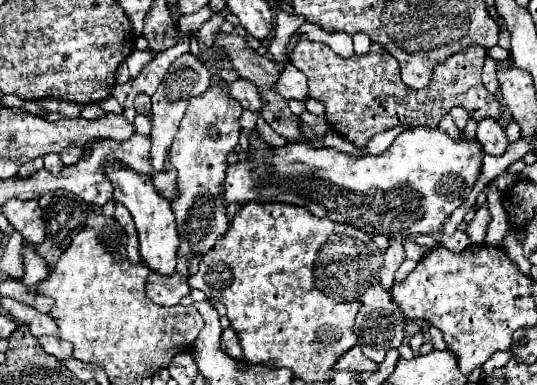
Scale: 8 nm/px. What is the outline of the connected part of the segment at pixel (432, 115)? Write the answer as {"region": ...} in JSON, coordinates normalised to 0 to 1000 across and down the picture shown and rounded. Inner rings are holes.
{"region":[[[559,88],[559,104],[551,109],[547,130],[540,135],[540,161],[562,182],[574,203],[574,223],[577,223],[577,249],[596,260],[607,281],[607,312],[618,327],[618,338],[626,338],[629,348],[637,348],[641,358],[648,358],[659,379],[682,379],[685,364],[704,348],[715,343],[723,332],[734,332],[741,322],[756,322],[756,327],[801,327],[812,332],[816,312],[838,291],[842,275],[860,275],[872,286],[872,296],[883,312],[898,312],[905,301],[912,306],[931,306],[931,270],[924,260],[920,244],[912,244],[898,208],[894,208],[894,187],[898,187],[898,161],[905,151],[905,125],[898,119],[872,119],[849,140],[842,140],[831,161],[816,166],[808,177],[808,197],[804,213],[797,218],[793,234],[764,234],[749,208],[745,208],[745,177],[741,161],[734,156],[734,145],[726,145],[708,114],[693,114],[685,140],[678,145],[652,145],[652,151],[637,151],[629,140],[622,140],[607,114],[596,109],[577,109],[570,99],[570,88]]]}

